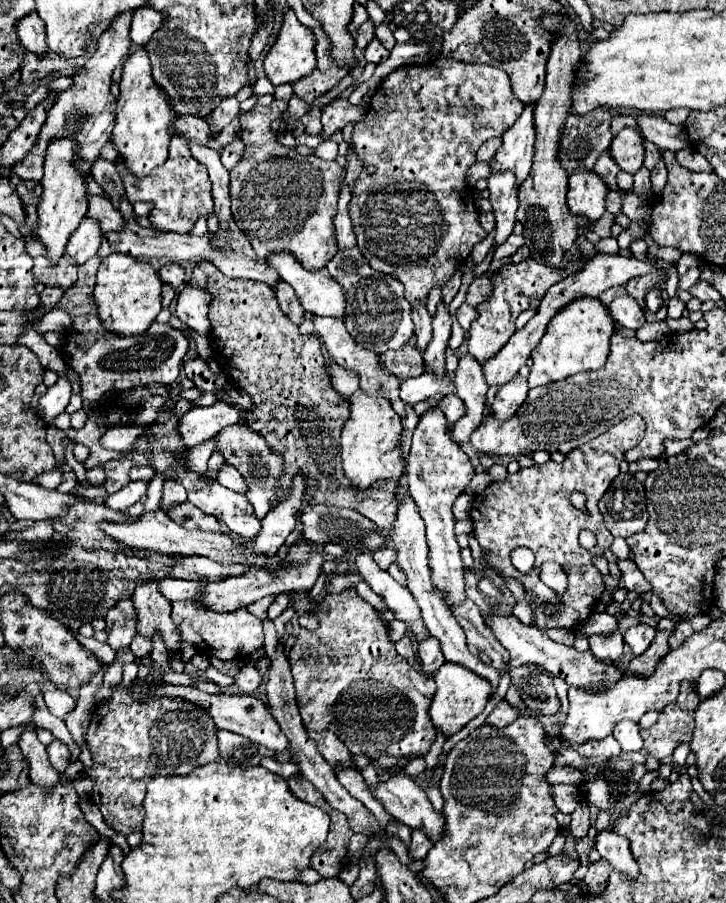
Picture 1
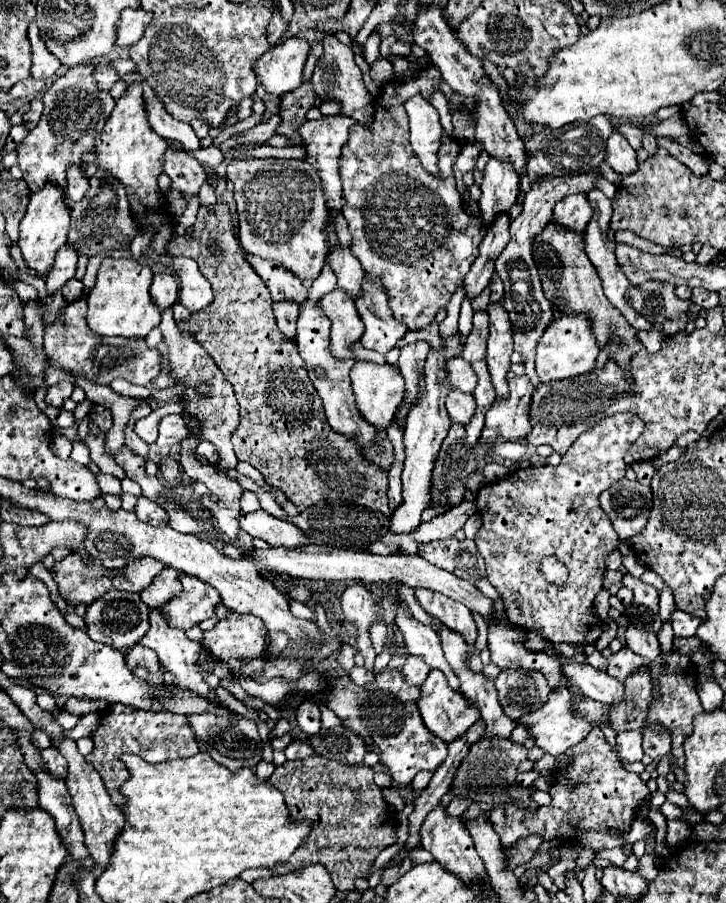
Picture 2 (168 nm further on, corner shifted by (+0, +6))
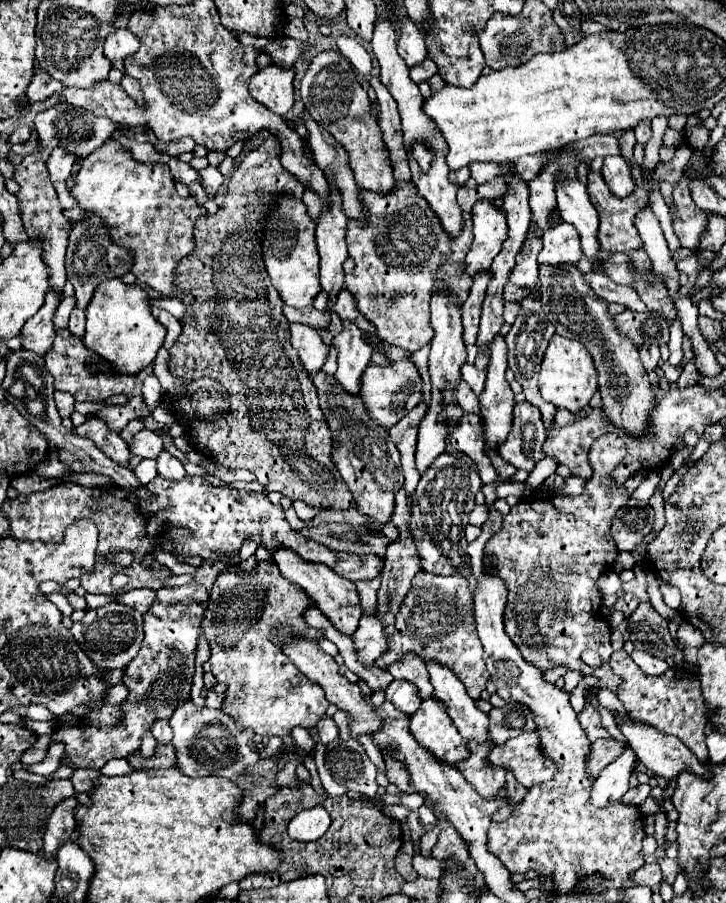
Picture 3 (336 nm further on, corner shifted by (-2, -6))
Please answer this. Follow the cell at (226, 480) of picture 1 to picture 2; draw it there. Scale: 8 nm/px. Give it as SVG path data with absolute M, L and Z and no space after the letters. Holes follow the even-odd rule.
M245 490L245 492L243 492L243 496L241 496L241 514L255 512L255 510L259 510L259 508L261 508L261 506L259 506L259 500L257 500L257 496L255 496L253 492Z

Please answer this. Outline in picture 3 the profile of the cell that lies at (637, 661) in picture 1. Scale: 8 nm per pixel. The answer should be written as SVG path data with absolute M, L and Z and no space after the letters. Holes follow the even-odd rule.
M599 738L591 744L591 762L587 762L587 766L591 766L591 776L597 778L597 774L611 762L615 760L621 750L625 750L625 744L615 740L615 738Z

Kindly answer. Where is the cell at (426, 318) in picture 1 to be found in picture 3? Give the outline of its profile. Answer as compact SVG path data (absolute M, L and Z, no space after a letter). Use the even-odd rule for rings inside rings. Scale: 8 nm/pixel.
M421 400L405 418L401 418L397 424L389 428L389 438L401 452L407 494L413 494L417 488L417 482L421 480L415 468L415 444L417 444L417 424L425 412L427 412L427 404L425 400Z

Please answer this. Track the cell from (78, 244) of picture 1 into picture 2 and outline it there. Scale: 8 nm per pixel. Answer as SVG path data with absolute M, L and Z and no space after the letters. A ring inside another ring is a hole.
M63 246L57 252L53 268L45 276L47 294L59 292L65 286L65 282L75 276L75 266L77 266L77 252L73 250L73 246Z

